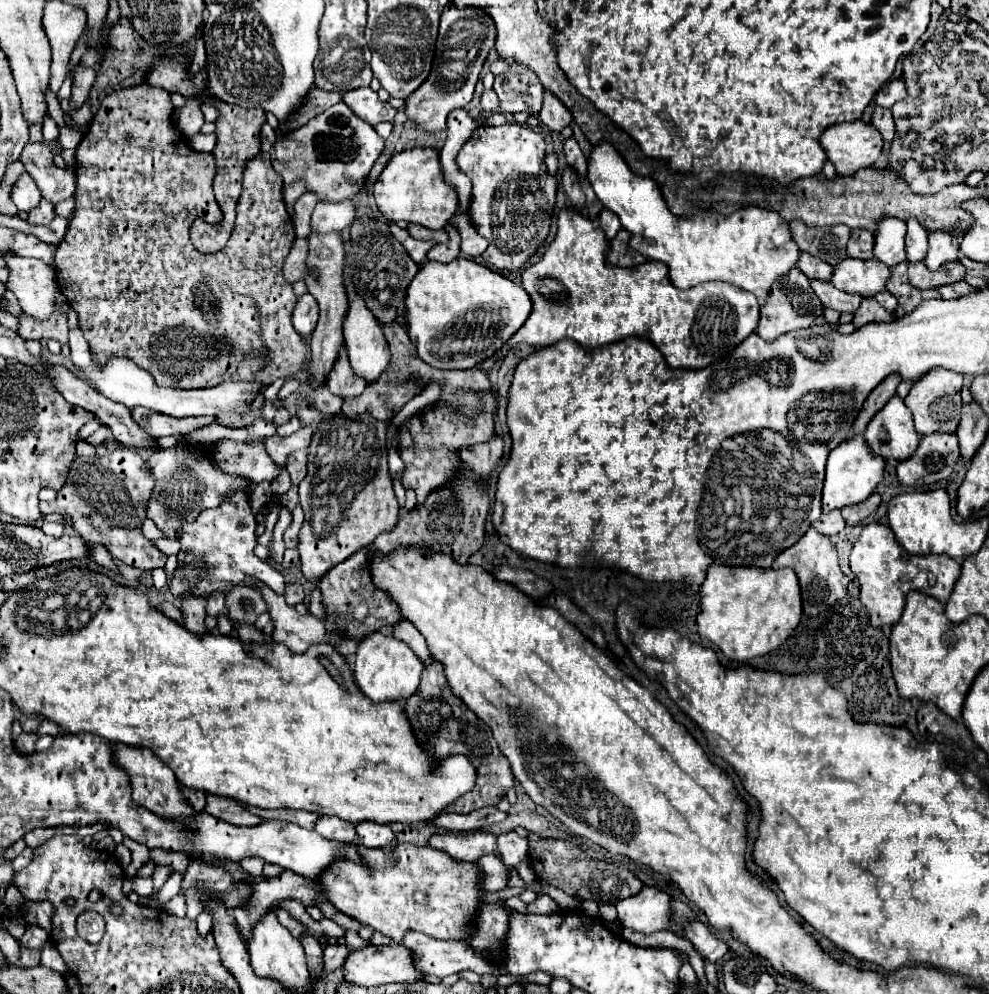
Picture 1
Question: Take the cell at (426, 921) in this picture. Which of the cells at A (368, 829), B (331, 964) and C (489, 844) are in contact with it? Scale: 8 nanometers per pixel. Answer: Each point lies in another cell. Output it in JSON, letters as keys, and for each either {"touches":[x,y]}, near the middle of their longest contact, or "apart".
{"A":{"touches":[374,848]},"B":"apart","C":{"touches":[450,855]}}

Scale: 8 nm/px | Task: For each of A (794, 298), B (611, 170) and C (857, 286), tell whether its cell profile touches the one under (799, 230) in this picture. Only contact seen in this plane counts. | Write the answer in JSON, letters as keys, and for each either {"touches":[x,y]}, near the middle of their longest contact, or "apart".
{"A":"apart","B":{"touches":[792,238]},"C":{"touches":[841,261]}}

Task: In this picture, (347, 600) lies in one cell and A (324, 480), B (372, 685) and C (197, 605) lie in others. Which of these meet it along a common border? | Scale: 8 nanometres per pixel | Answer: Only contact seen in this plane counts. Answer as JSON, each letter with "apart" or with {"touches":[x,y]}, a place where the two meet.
{"A":{"touches":[339,563]},"B":{"touches":[369,634]},"C":"apart"}

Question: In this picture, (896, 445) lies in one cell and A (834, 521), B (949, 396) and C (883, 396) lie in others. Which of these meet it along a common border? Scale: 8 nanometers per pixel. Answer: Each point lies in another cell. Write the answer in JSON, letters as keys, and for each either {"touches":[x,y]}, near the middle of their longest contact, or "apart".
{"A":"apart","B":{"touches":[912,417]},"C":{"touches":[877,412]}}

